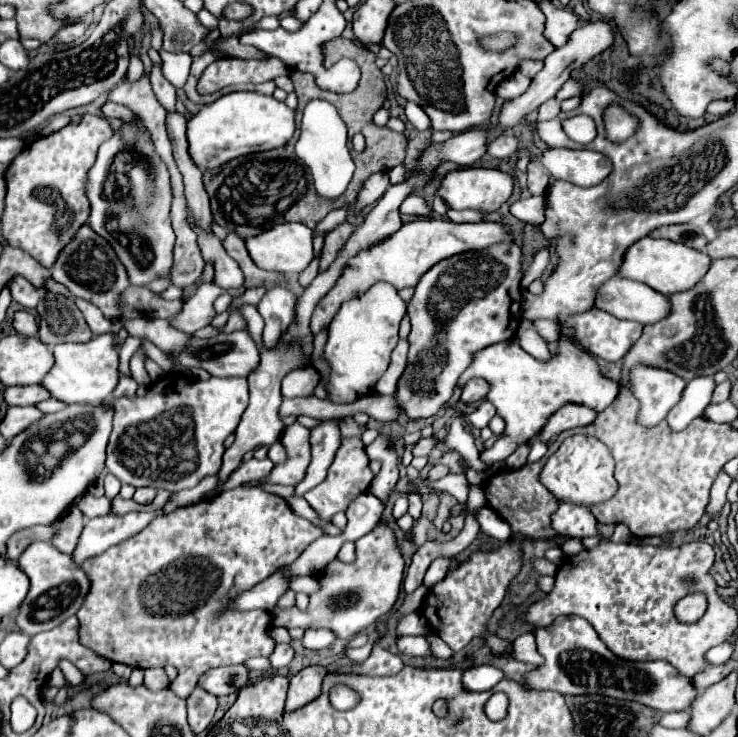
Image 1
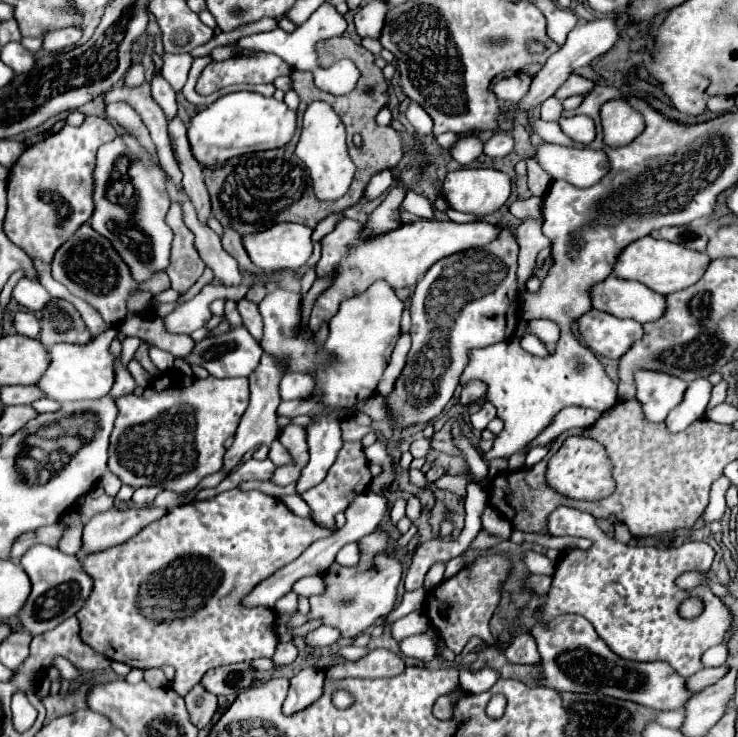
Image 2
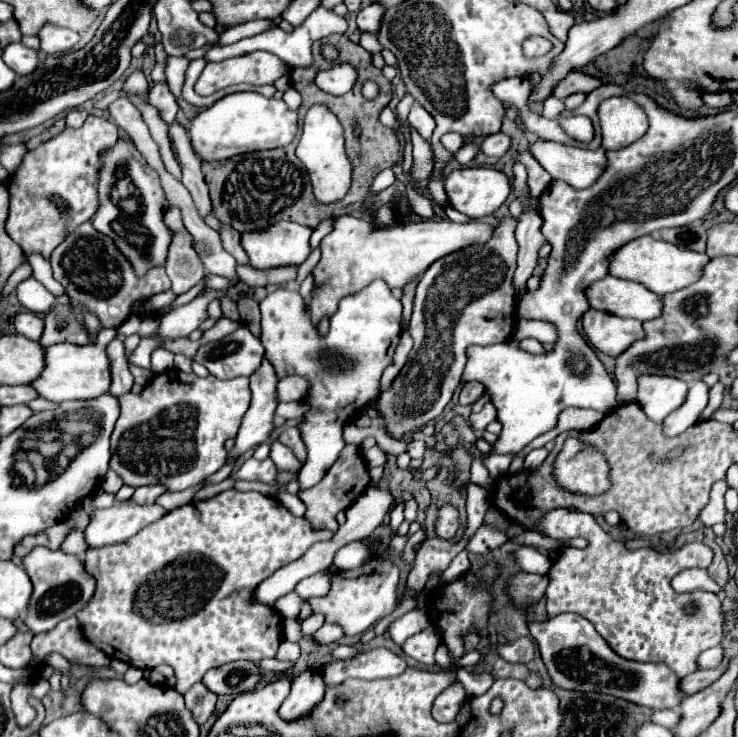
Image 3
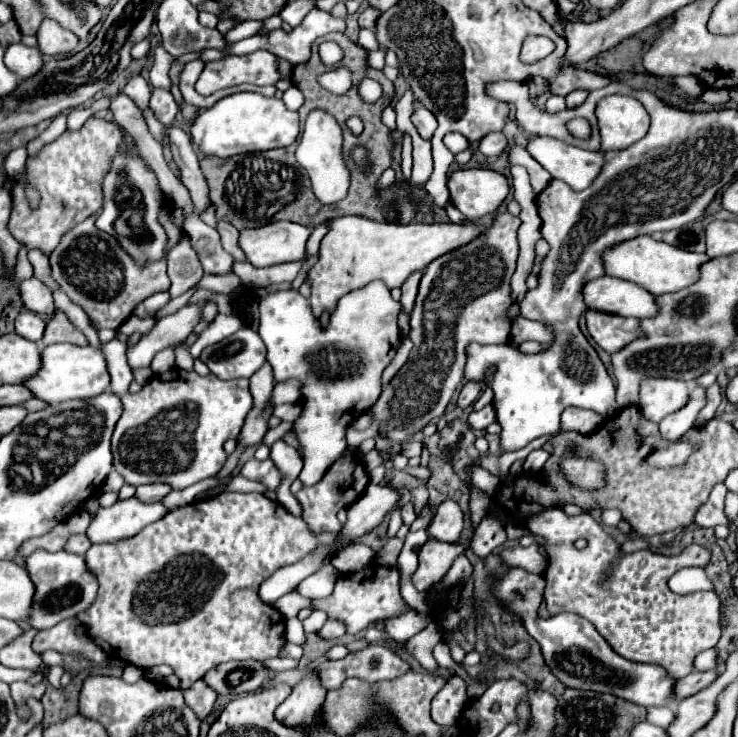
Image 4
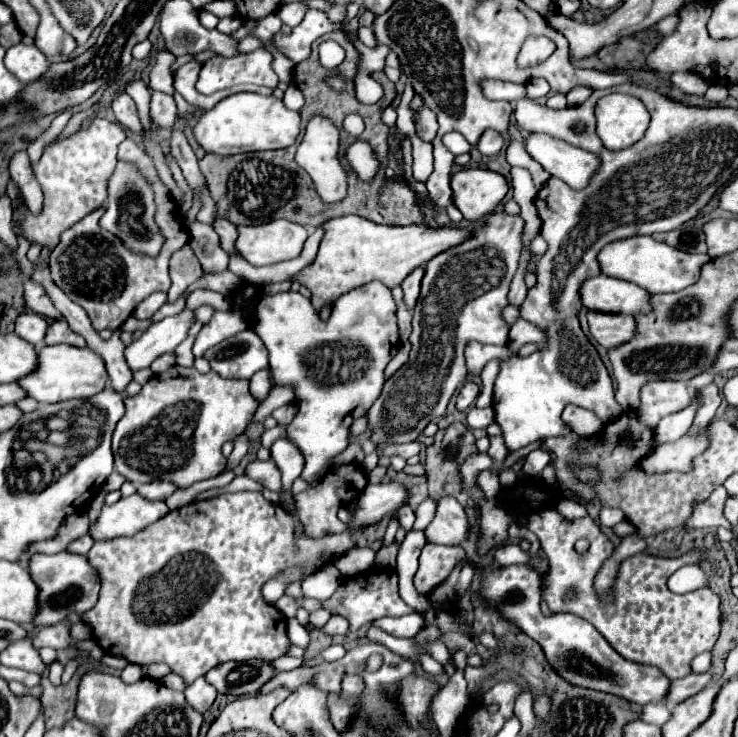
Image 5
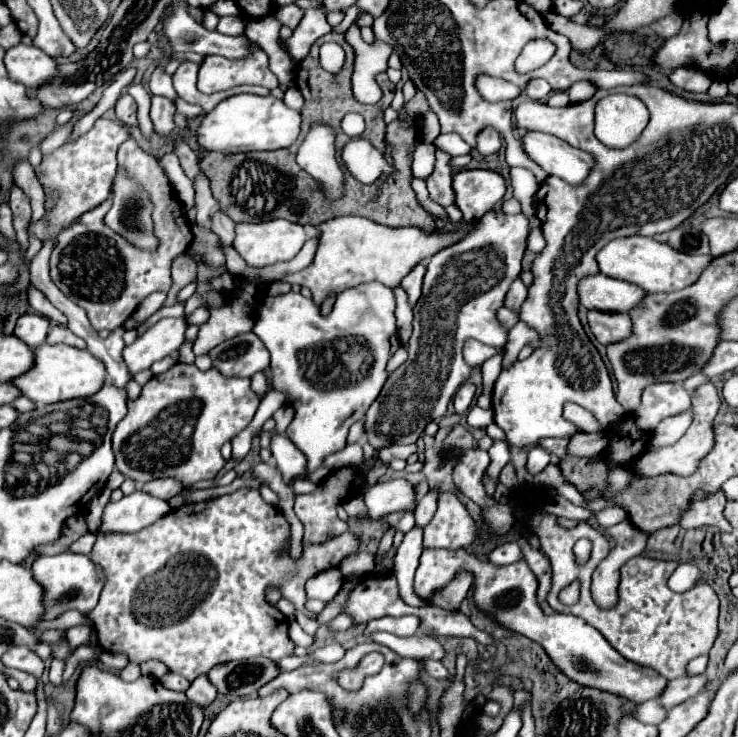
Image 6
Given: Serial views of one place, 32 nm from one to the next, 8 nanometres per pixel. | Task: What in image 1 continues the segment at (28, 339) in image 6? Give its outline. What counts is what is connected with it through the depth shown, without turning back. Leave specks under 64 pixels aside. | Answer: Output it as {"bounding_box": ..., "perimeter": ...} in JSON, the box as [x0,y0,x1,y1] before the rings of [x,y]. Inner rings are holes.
{"bounding_box":[12,310,38,336],"perimeter":[[[28,310],[16,312],[12,324],[14,324],[16,332],[22,336],[36,336],[36,332],[38,332],[38,320],[36,320],[34,312],[28,312]]]}

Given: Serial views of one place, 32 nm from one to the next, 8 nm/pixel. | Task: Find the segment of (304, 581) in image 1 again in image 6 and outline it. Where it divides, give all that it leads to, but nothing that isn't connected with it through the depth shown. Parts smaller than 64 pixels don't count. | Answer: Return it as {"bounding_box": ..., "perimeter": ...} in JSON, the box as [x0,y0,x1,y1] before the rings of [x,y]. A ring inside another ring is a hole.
{"bounding_box":[306,568,342,602],"perimeter":[[[330,568],[326,572],[316,574],[306,582],[308,598],[318,598],[322,602],[330,602],[342,586],[342,572],[338,568]]]}

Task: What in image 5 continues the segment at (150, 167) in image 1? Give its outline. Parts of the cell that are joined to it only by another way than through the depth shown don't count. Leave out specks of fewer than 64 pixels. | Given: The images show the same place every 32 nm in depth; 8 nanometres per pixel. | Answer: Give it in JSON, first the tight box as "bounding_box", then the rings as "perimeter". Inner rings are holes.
{"bounding_box":[100,162,162,256],"perimeter":[[[118,162],[112,178],[108,180],[108,210],[100,218],[100,226],[116,234],[128,248],[134,252],[142,252],[148,256],[156,256],[162,246],[162,236],[158,234],[158,226],[154,222],[154,198],[152,190],[144,182],[144,178],[126,162]]]}

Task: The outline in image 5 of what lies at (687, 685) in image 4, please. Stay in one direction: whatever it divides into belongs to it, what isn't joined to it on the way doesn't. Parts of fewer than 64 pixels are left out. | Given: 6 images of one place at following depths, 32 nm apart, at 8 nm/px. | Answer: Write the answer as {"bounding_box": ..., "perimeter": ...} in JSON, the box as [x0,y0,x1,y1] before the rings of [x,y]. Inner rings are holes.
{"bounding_box":[664,672,712,706],"perimeter":[[[704,672],[704,674],[688,674],[684,678],[672,680],[672,684],[668,688],[668,696],[664,698],[664,704],[666,706],[680,704],[686,698],[690,698],[690,696],[698,694],[700,690],[704,690],[710,682],[712,682],[712,676],[708,672]]]}

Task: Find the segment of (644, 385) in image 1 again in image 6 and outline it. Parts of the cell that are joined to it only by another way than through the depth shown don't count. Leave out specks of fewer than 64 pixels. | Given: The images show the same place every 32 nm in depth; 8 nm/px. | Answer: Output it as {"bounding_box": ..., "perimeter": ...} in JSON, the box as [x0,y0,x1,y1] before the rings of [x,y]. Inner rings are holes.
{"bounding_box":[634,384,690,432],"perimeter":[[[650,384],[642,394],[642,404],[634,412],[634,420],[642,432],[652,432],[660,420],[690,410],[690,394],[682,384]]]}

